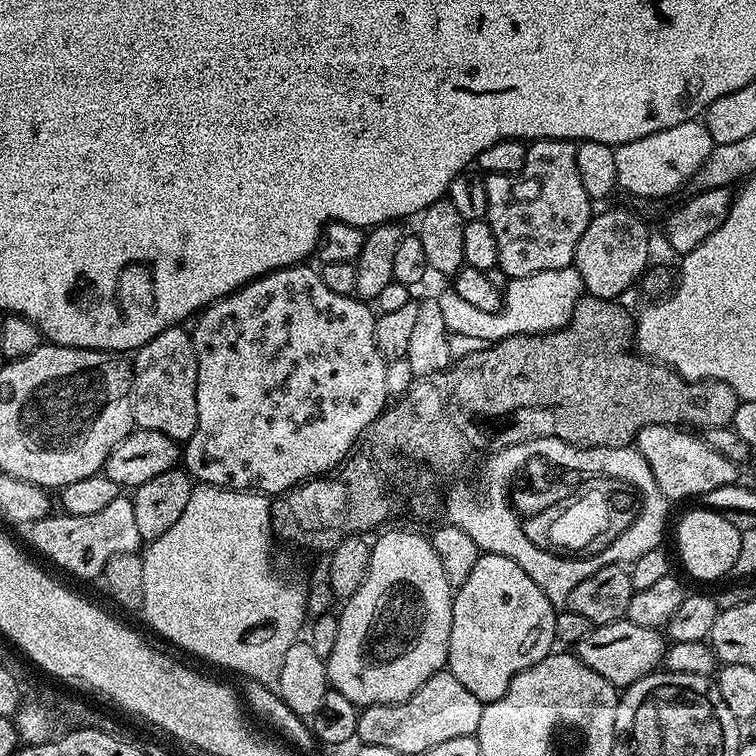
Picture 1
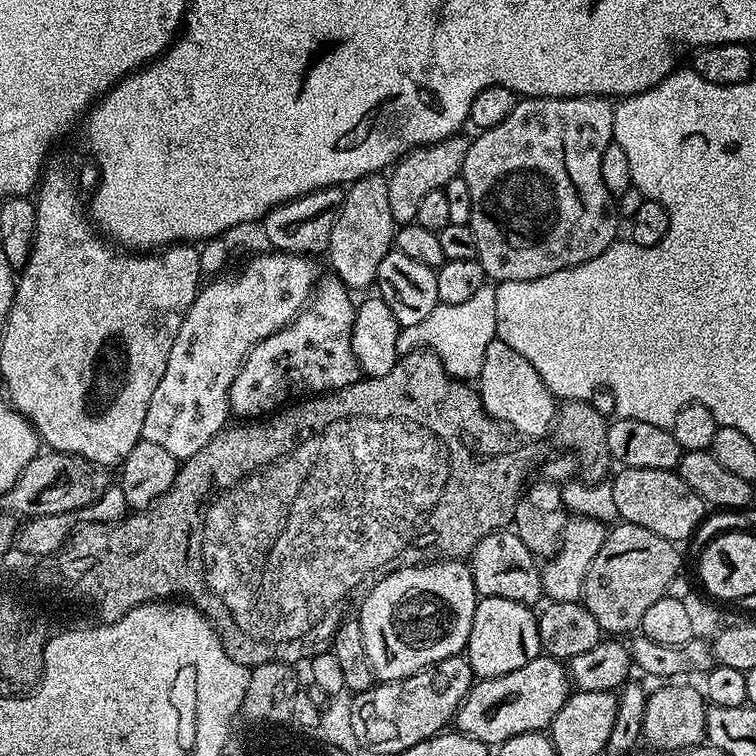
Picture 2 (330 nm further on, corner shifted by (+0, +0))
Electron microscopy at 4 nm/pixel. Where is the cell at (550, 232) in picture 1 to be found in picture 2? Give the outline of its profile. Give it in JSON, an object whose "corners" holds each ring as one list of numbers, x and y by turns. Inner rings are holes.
{"corners":[[525,96,517,99,514,110,510,110,510,114,503,122,498,122,498,126,493,128,485,128,479,133,477,140,473,139,469,143,466,150,466,158,464,159,463,177,466,186,470,186,470,202,472,203,471,225,474,230,474,242,476,243,476,259,479,260,485,277,489,281,499,282,502,280,533,280,534,278,546,278,546,274,556,274,558,270,566,270,567,268,578,268,581,264,590,262,594,258,604,255,604,251,613,247,617,243,616,240,616,218,618,219,617,209,614,207,614,197,606,190,606,182,602,182,602,154,606,150,606,146,613,143,612,127,614,126,614,114,612,109,613,101,606,96,571,96,570,98,550,98,549,96]]}

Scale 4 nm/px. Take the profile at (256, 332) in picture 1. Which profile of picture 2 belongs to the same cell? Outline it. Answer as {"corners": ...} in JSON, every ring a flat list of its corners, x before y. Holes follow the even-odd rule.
{"corners":[[327,274,321,275,318,283,313,291,310,303,305,307,304,311,300,313,296,319,288,323,283,330,270,334,270,338,260,340,250,351,248,357,242,362,242,366,238,370,238,374,234,378,234,382,230,386,230,394,228,395,228,407,231,415,236,418,264,418,269,414,275,413,281,406,289,403,288,396,292,396,295,392,304,392,300,394,327,394,329,392,337,392,340,388,350,386,356,380,361,379,362,373,360,371,360,364,354,358,354,350,352,349,352,323,356,317,356,304,352,300,353,293,340,281,336,275]]}

